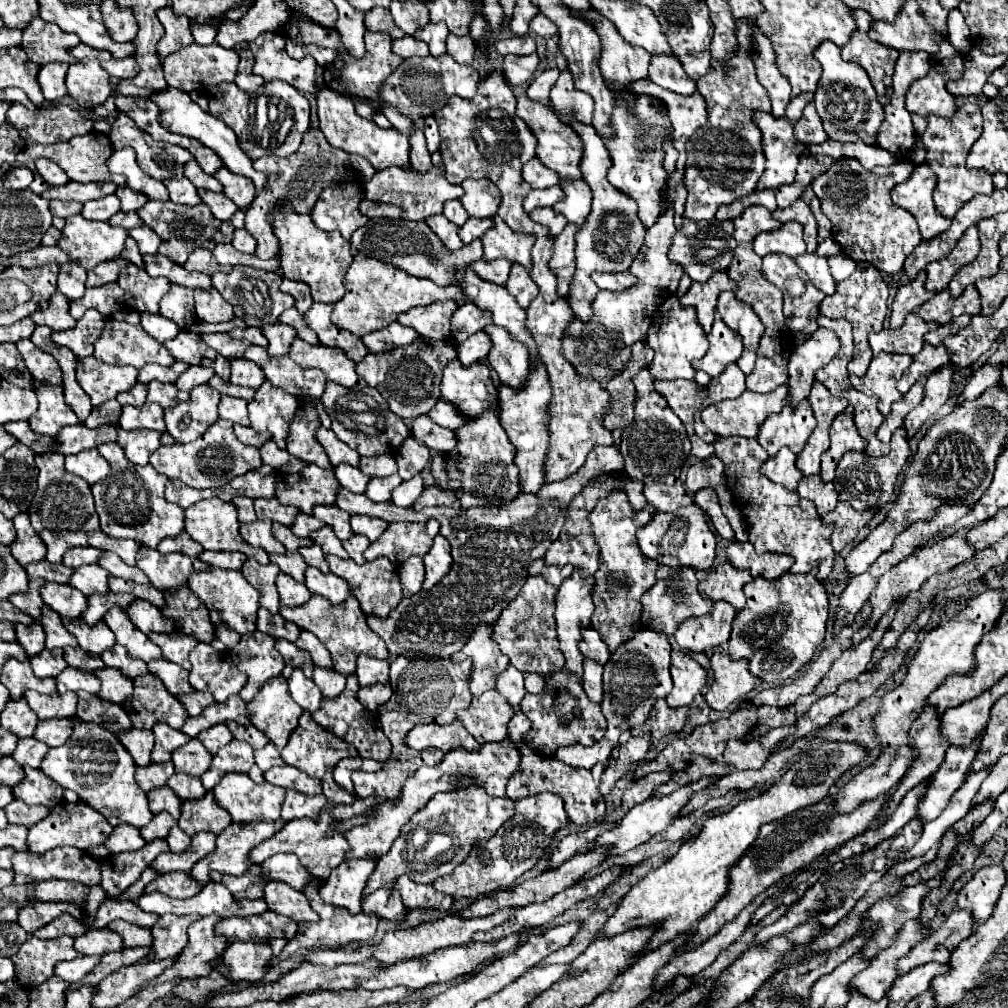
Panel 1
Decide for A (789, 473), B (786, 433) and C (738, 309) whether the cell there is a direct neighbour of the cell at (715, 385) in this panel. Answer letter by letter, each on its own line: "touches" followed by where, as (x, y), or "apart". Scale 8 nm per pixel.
A: apart
B: apart
C: touches (741, 369)

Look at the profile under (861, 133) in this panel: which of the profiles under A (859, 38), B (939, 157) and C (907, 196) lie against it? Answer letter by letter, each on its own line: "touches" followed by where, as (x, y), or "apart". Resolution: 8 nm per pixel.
A: touches (866, 74)
B: apart
C: apart

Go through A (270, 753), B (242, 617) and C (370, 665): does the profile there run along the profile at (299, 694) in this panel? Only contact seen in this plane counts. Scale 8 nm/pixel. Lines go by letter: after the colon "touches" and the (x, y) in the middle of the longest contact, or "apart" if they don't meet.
A: apart
B: apart
C: apart

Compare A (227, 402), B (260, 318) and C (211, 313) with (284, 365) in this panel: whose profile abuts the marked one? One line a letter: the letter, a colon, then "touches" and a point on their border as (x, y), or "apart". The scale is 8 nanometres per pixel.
A: apart
B: apart
C: apart

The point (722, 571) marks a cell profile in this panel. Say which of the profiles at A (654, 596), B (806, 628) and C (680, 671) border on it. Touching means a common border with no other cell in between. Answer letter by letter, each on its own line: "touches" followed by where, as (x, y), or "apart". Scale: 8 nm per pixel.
A: touches (702, 593)
B: touches (744, 594)
C: apart

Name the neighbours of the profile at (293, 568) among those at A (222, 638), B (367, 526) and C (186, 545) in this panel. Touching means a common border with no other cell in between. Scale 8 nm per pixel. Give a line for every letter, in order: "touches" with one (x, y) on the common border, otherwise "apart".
A: apart
B: apart
C: apart

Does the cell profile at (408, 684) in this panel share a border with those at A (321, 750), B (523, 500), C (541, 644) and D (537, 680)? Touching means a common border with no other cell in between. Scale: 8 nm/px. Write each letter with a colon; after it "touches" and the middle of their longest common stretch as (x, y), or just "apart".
A: apart
B: touches (419, 658)
C: apart
D: apart

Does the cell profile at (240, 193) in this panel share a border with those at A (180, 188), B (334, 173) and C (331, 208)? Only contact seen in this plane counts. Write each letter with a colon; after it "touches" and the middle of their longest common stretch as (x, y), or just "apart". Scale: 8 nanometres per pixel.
A: apart
B: touches (251, 201)
C: apart

